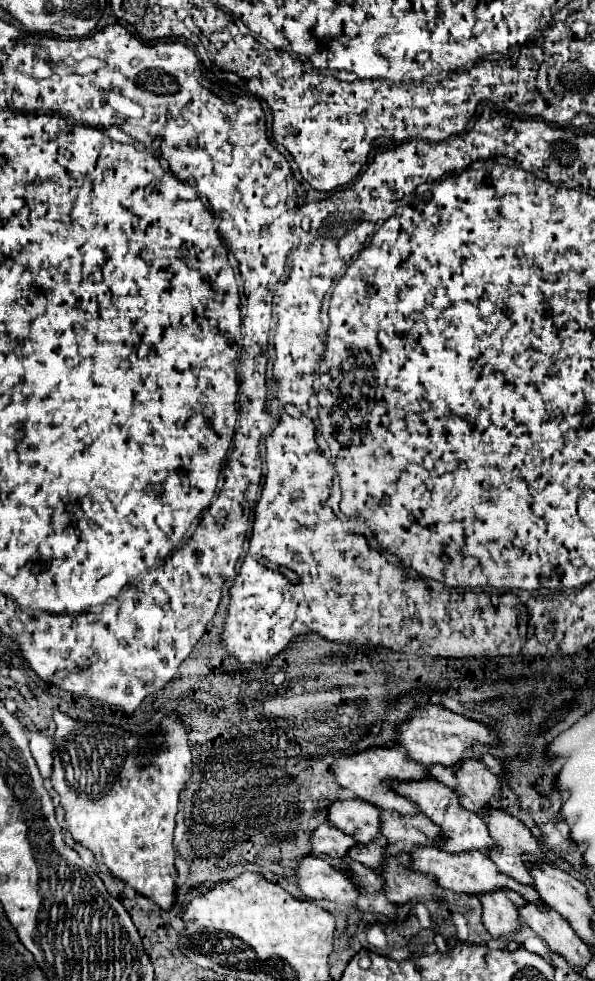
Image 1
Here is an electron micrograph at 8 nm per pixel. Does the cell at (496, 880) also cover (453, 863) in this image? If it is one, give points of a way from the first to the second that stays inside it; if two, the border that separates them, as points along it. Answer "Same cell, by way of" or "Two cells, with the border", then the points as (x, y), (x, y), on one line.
Same cell, by way of (474, 863)

